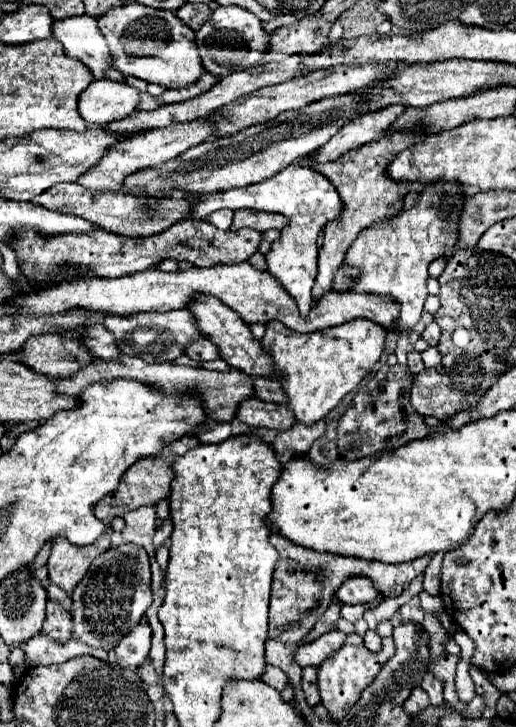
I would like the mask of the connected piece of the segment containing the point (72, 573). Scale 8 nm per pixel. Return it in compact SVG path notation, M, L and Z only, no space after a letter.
M104 532L98 542L90 546L74 546L68 540L56 538L52 542L50 558L46 562L48 578L52 584L60 586L66 594L72 594L76 584L88 572L92 560L110 548L110 532Z

